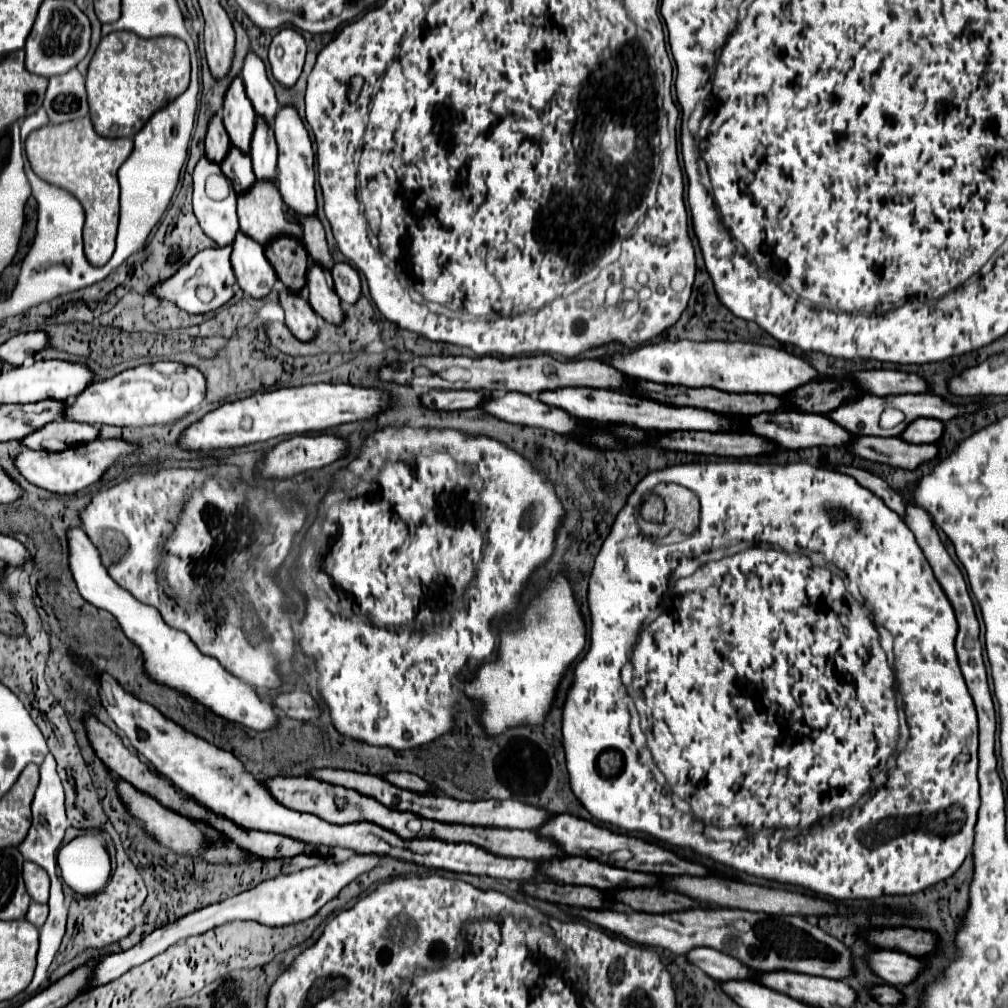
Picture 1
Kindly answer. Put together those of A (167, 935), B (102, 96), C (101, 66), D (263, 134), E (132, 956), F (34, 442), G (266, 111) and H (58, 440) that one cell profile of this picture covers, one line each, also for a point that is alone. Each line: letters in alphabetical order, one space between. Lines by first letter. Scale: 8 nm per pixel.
A E
B C
D
F H
G

